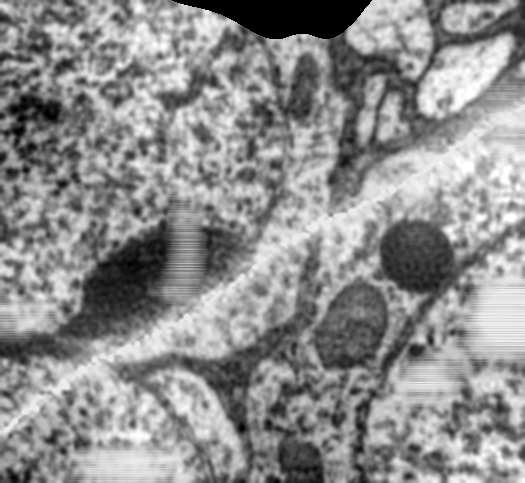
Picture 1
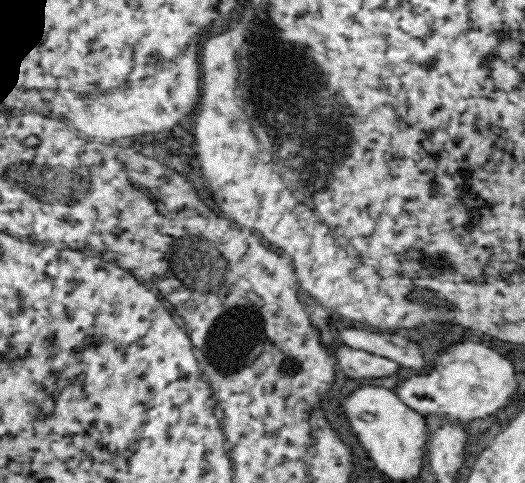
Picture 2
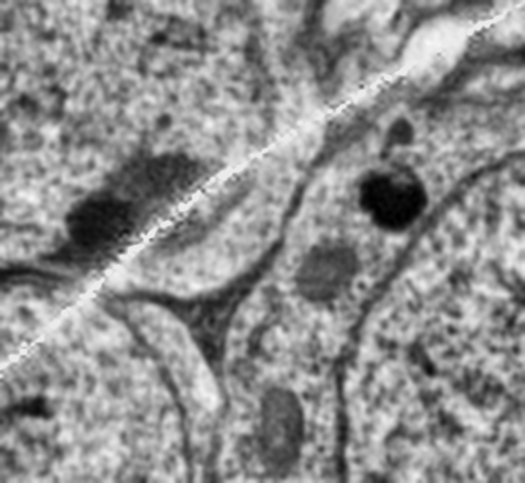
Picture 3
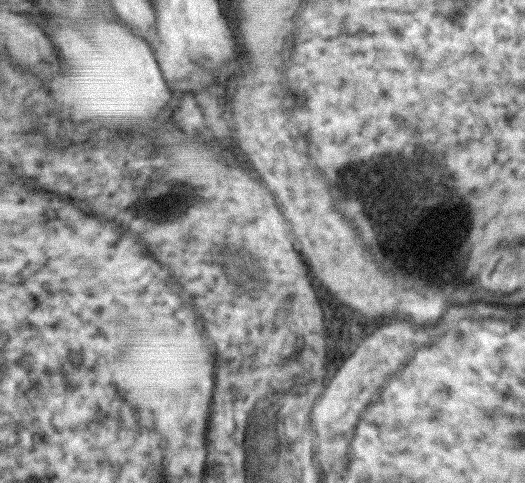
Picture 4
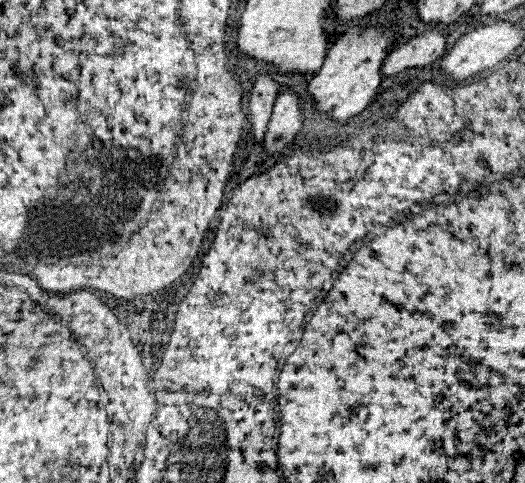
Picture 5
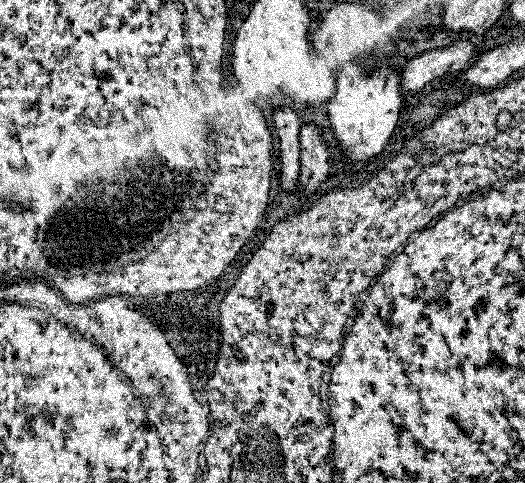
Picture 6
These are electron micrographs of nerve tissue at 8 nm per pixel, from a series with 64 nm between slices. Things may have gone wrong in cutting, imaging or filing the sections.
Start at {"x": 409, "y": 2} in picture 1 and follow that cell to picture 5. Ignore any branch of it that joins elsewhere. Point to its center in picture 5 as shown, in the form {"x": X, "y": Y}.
{"x": 286, "y": 26}

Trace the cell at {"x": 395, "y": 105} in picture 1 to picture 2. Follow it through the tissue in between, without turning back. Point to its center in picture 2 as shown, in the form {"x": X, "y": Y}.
{"x": 359, "y": 365}

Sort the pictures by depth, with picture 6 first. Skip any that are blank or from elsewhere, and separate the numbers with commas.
6, 5, 4, 3, 2, 1

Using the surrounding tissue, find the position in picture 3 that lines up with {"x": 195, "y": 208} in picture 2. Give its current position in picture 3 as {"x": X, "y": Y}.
{"x": 264, "y": 290}

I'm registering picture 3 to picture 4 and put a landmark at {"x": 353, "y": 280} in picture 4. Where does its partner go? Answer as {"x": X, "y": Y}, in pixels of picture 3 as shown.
{"x": 209, "y": 263}

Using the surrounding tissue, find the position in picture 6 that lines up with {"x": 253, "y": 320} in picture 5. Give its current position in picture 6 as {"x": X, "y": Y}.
{"x": 288, "y": 330}

